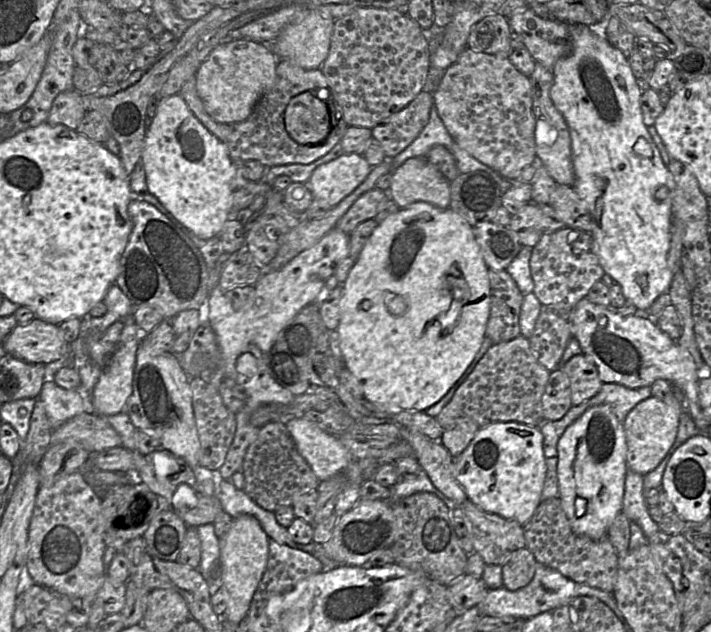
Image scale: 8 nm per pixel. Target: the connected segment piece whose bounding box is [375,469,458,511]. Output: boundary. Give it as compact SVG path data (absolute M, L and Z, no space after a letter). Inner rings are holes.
M421 469L415 476L407 476L408 479L400 479L396 484L390 487L390 496L387 499L375 499L395 503L402 498L408 497L418 492L429 492L442 499L453 511L458 505L445 497L430 481L427 474Z

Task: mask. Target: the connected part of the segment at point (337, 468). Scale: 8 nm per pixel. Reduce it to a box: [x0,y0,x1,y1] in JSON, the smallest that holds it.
[285,417,352,482]

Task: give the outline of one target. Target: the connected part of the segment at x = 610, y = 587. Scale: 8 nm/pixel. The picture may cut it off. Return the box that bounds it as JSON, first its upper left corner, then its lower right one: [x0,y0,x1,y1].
[522,497,619,593]

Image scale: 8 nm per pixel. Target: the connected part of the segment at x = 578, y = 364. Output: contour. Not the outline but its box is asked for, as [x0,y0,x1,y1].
[559,353,603,406]

